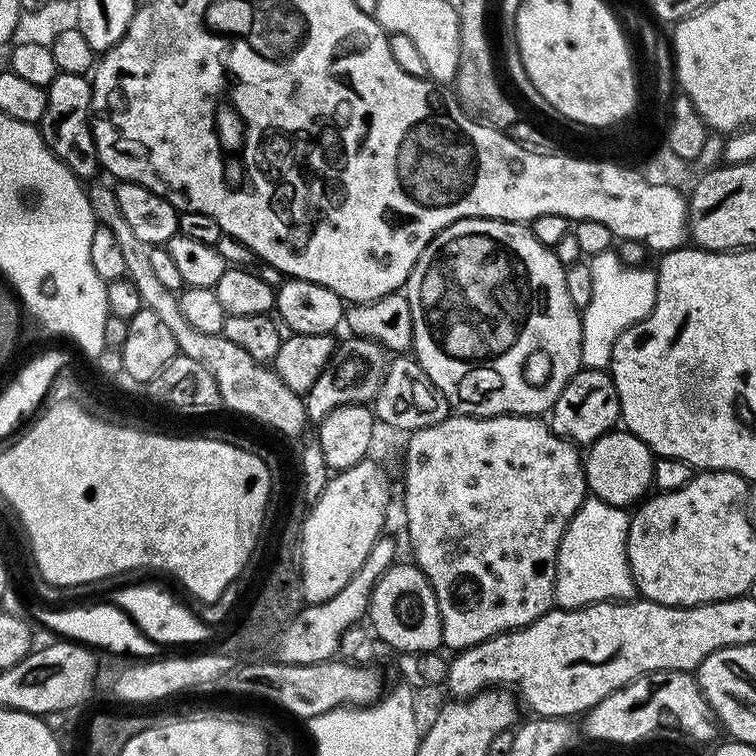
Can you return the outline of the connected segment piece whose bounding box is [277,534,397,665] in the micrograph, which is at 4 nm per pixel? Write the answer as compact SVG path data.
M382 534L371 547L370 553L366 556L365 562L354 576L334 596L326 603L305 605L299 615L287 625L281 633L278 643L277 659L283 664L312 665L320 664L322 661L333 659L340 646L340 642L345 639L350 627L361 623L367 615L369 598L372 596L373 586L377 578L381 577L388 568L391 568L397 559L396 542L388 536Z

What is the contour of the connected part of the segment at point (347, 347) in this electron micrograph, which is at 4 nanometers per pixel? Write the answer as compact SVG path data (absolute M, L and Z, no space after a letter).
M352 336L340 340L332 354L332 361L318 374L318 382L306 393L306 416L309 421L319 422L338 406L368 404L375 401L378 390L386 378L389 353L378 342L364 336Z

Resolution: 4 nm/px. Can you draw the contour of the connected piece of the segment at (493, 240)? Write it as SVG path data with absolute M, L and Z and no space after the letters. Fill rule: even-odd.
M459 220L441 230L426 246L426 250L422 250L414 270L408 276L406 285L406 295L410 302L410 318L414 326L412 348L414 349L416 360L422 366L422 370L426 370L426 374L430 374L430 382L434 382L434 386L438 386L438 390L442 390L442 394L446 394L449 409L453 413L462 416L540 416L547 413L554 406L558 394L562 394L562 390L566 390L570 378L574 378L574 374L579 372L582 367L580 362L580 351L582 350L582 326L580 321L582 319L582 312L581 309L574 306L574 302L570 302L570 293L566 291L565 267L565 264L558 262L553 249L542 246L542 242L538 242L538 238L534 238L531 227L527 223L514 220Z

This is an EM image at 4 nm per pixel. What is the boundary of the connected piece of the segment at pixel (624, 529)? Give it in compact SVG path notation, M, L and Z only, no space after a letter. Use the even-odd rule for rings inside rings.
M595 498L585 499L584 505L574 514L566 534L560 539L560 549L556 555L554 600L561 609L586 608L589 604L627 602L633 599L636 583L632 581L626 554L629 519L629 513L623 508L607 505Z

